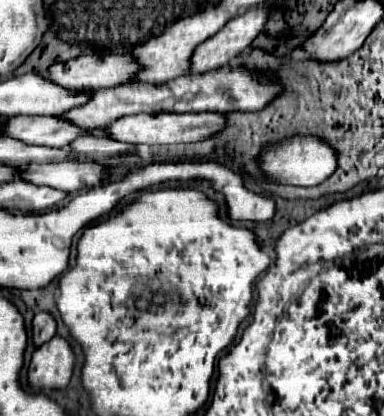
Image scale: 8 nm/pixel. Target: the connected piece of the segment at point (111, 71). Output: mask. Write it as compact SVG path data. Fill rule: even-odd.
M83 54L49 66L47 78L67 90L99 90L129 82L139 72L131 54Z

